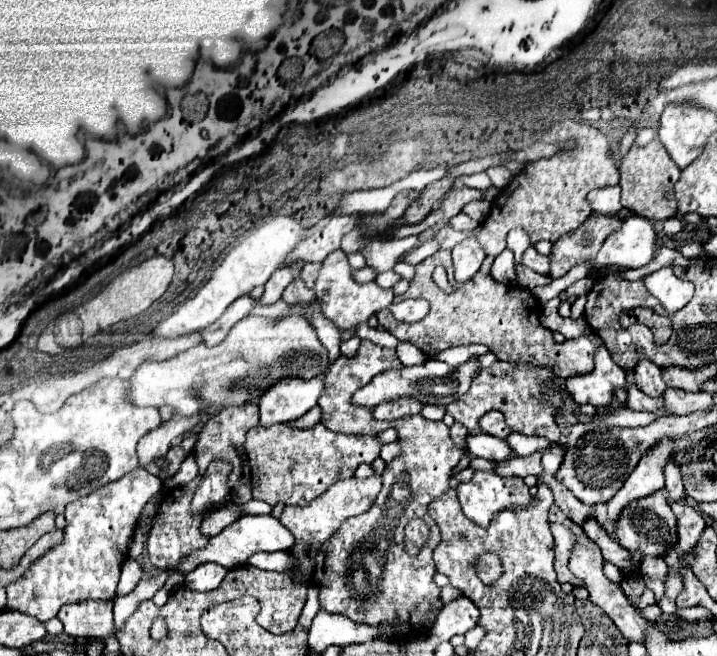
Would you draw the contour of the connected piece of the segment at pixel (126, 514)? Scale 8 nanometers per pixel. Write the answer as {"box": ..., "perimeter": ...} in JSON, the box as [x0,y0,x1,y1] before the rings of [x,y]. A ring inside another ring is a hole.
{"box":[6,468,162,618],"perimeter":[[[136,468],[118,482],[106,484],[70,502],[64,510],[64,540],[40,556],[20,578],[6,586],[8,608],[40,618],[54,618],[64,604],[84,600],[112,600],[120,578],[120,566],[128,556],[136,520],[150,498],[162,492],[162,480],[144,468]]]}

